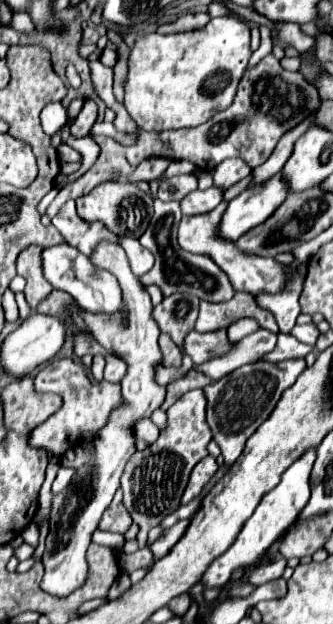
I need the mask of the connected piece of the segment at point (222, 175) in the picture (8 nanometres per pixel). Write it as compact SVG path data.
M228 158L228 160L224 160L222 164L218 164L212 170L214 186L216 188L222 188L224 186L224 190L228 190L236 182L244 180L246 176L250 176L250 172L252 172L252 168L242 158Z

